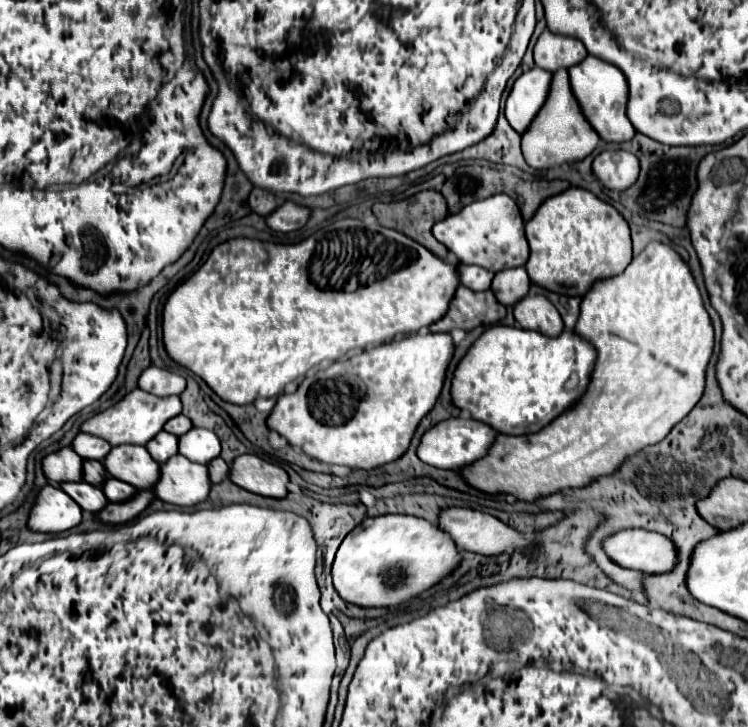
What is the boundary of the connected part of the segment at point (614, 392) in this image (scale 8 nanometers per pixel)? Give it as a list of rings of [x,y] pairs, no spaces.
[[[653,240],[649,242],[633,260],[631,264],[617,276],[611,276],[611,278],[601,278],[597,280],[591,290],[583,296],[583,302],[581,302],[581,316],[577,320],[577,326],[575,326],[575,332],[583,334],[587,340],[591,340],[597,348],[597,366],[595,366],[595,374],[593,374],[593,380],[583,396],[583,400],[579,402],[579,406],[573,406],[571,410],[567,410],[565,414],[561,414],[559,418],[555,418],[549,426],[545,426],[543,430],[535,432],[535,434],[525,434],[525,436],[507,436],[507,434],[499,434],[493,448],[489,450],[489,454],[477,462],[473,462],[471,466],[463,468],[463,478],[479,488],[479,490],[485,490],[489,494],[495,494],[495,492],[509,492],[513,494],[515,498],[519,500],[535,500],[537,496],[545,496],[545,494],[553,494],[553,492],[559,492],[563,488],[579,488],[579,486],[587,486],[589,482],[593,482],[597,476],[603,476],[603,474],[611,474],[619,468],[619,464],[635,454],[637,450],[649,446],[649,444],[657,444],[661,438],[665,438],[669,434],[669,430],[681,422],[689,412],[691,408],[699,402],[699,398],[703,396],[703,390],[705,390],[705,374],[707,374],[707,366],[709,366],[709,360],[713,356],[713,346],[715,346],[715,332],[713,332],[713,324],[711,324],[711,318],[705,310],[705,304],[703,304],[703,298],[701,298],[701,292],[697,288],[697,282],[691,274],[691,268],[689,264],[665,242],[659,242],[659,240]]]

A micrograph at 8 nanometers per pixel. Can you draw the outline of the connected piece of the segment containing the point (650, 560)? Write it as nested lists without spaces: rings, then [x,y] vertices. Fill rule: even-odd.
[[[623,528],[601,542],[605,554],[623,568],[663,574],[675,566],[675,546],[657,532],[639,528]]]

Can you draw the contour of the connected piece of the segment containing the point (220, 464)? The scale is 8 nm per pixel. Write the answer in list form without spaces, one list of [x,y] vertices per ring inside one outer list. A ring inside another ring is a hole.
[[[215,458],[211,464],[209,464],[209,478],[211,482],[221,482],[225,476],[229,474],[229,464],[223,460],[223,458]]]

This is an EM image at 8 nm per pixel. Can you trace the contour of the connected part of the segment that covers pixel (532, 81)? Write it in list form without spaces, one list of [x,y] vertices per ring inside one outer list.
[[[537,66],[515,80],[505,104],[505,116],[509,124],[515,130],[519,130],[519,134],[523,134],[529,128],[529,124],[545,104],[549,86],[551,72]]]

